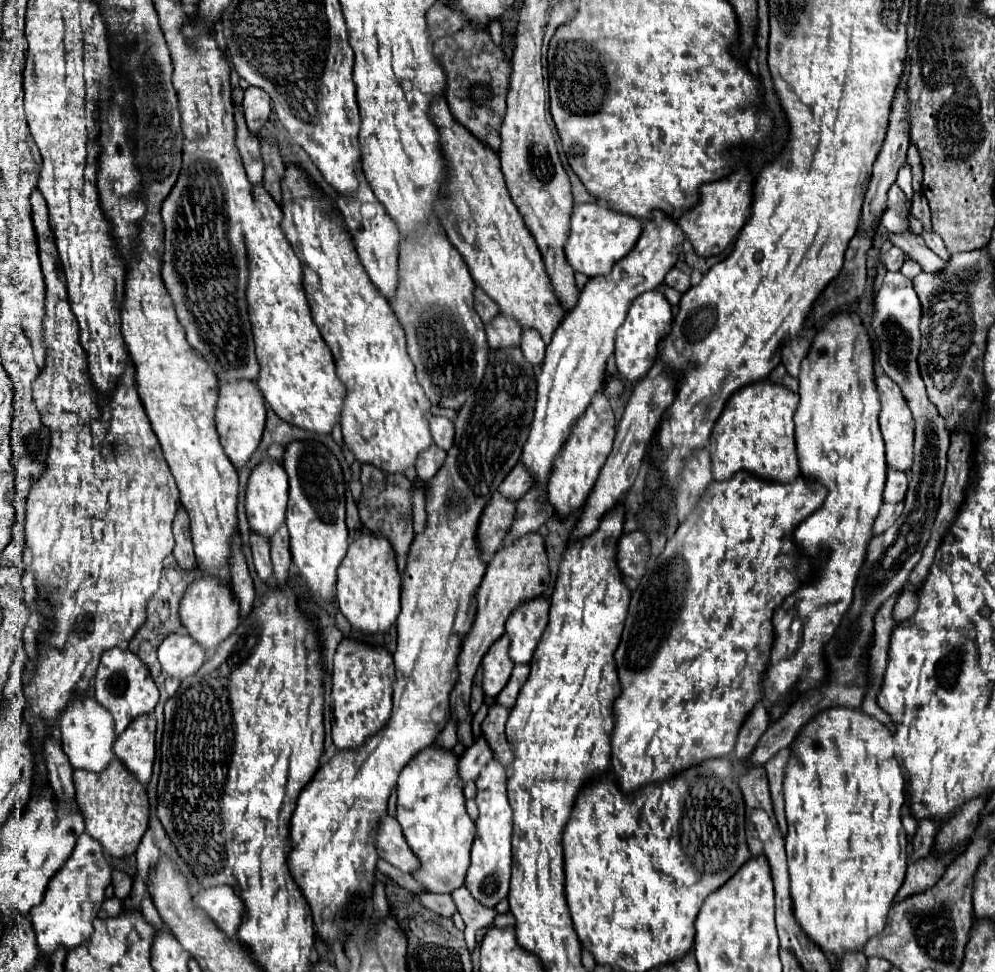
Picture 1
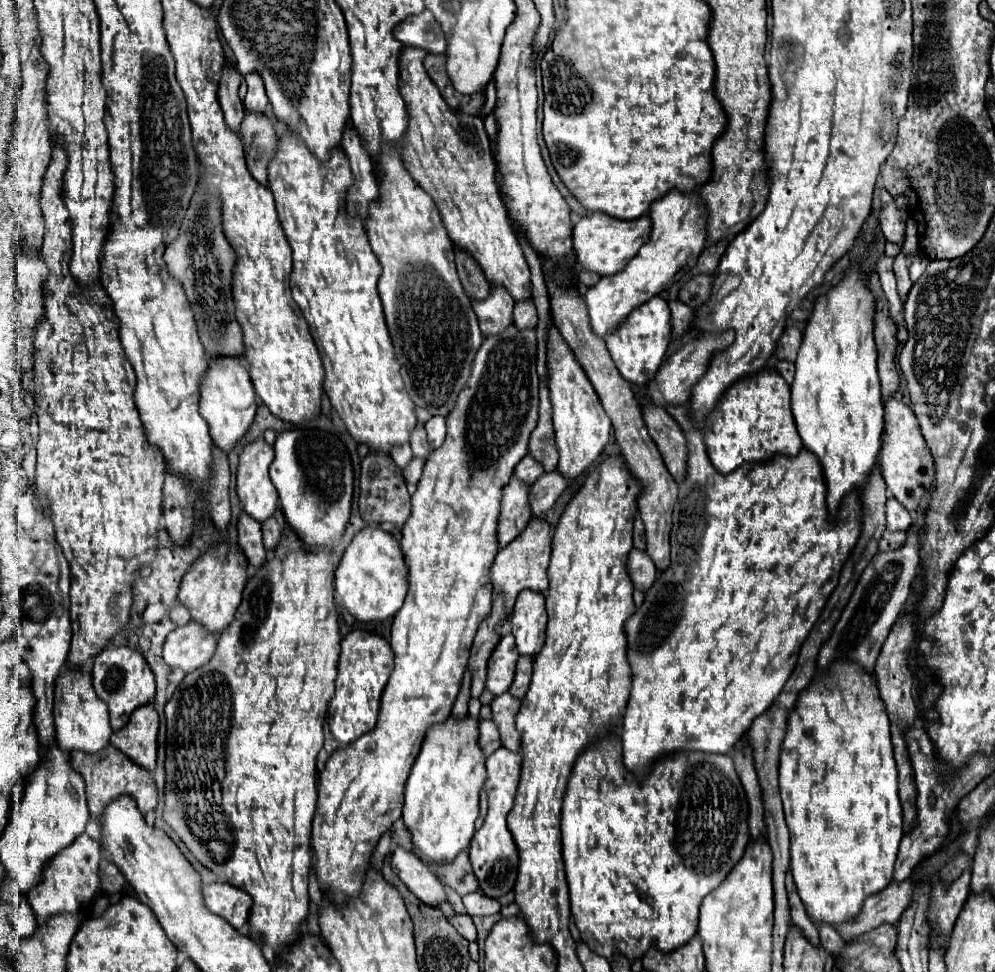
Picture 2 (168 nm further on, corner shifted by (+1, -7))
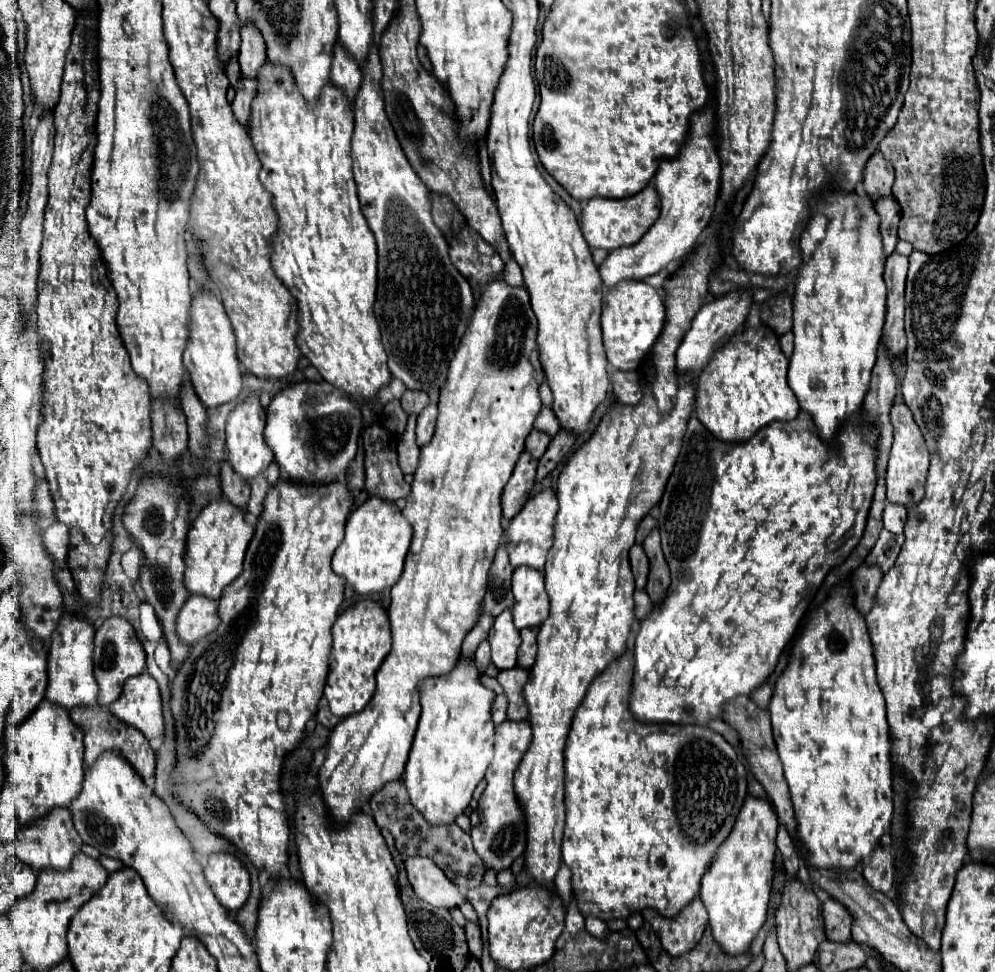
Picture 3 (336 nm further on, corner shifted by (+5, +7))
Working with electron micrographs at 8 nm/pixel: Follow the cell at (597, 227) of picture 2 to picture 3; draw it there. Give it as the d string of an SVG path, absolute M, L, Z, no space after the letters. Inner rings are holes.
M648 184L638 194L622 200L592 198L582 210L582 234L592 248L616 250L622 246L632 246L656 222L658 214L660 214L660 198L654 184Z

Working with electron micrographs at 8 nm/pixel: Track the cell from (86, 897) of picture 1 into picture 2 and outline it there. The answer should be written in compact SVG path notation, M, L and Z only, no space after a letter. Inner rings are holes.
M84 834L78 836L68 848L64 848L64 852L52 858L52 866L48 866L48 872L44 872L44 884L26 896L36 914L38 926L46 926L48 920L56 914L78 914L86 908L90 898L94 898L100 888L100 856L100 844Z

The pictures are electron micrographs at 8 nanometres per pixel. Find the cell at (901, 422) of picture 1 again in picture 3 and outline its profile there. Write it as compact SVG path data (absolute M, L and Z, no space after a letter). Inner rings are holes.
M898 402L892 406L890 422L894 428L894 442L892 442L888 470L886 470L886 498L888 498L888 502L900 504L906 510L910 510L924 498L924 482L926 482L926 474L928 474L930 454L926 450L920 428L916 426L912 412L906 404Z

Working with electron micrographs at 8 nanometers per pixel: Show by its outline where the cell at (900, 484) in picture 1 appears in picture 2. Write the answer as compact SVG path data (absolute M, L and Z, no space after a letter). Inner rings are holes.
M890 498L886 502L886 518L888 518L890 530L908 530L908 526L912 524L908 510L896 498Z

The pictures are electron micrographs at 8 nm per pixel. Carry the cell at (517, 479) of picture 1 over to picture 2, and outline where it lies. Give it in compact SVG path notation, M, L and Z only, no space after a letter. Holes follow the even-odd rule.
M530 454L524 456L520 460L520 464L516 466L516 470L514 470L514 476L520 478L522 482L526 482L526 484L534 484L540 474L544 474L544 470L542 470L542 466Z

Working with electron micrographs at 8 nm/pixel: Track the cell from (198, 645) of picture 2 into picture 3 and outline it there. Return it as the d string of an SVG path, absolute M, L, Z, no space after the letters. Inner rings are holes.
M190 596L178 614L176 630L184 642L192 644L198 638L204 638L212 630L216 630L218 624L220 624L218 602L200 596Z

